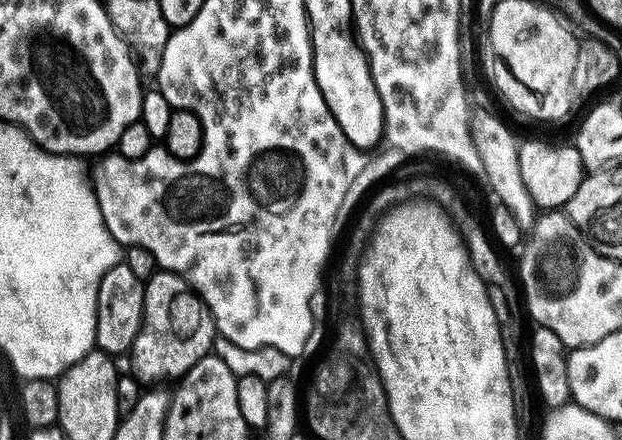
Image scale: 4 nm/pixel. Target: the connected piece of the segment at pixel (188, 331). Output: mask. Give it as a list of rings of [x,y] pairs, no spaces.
[[[155,270],[144,283],[144,314],[128,353],[129,371],[143,385],[158,386],[166,382],[162,380],[177,381],[200,358],[211,355],[216,329],[208,306],[183,276]]]

